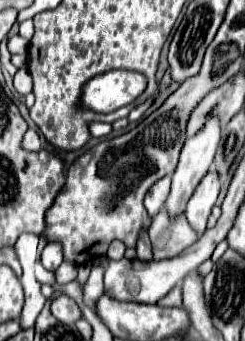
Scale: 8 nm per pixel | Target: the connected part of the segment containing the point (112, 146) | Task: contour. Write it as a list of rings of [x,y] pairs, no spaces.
[[[154,110],[136,128],[128,130],[122,136],[96,144],[94,150],[85,151],[69,166],[66,184],[46,214],[46,230],[44,230],[48,240],[58,240],[64,246],[66,260],[84,264],[94,256],[104,254],[108,244],[116,238],[122,240],[128,248],[136,248],[140,232],[148,230],[152,222],[142,204],[144,196],[156,180],[170,176],[176,170],[178,156],[186,140],[186,124],[190,120],[190,114],[192,110]]]

